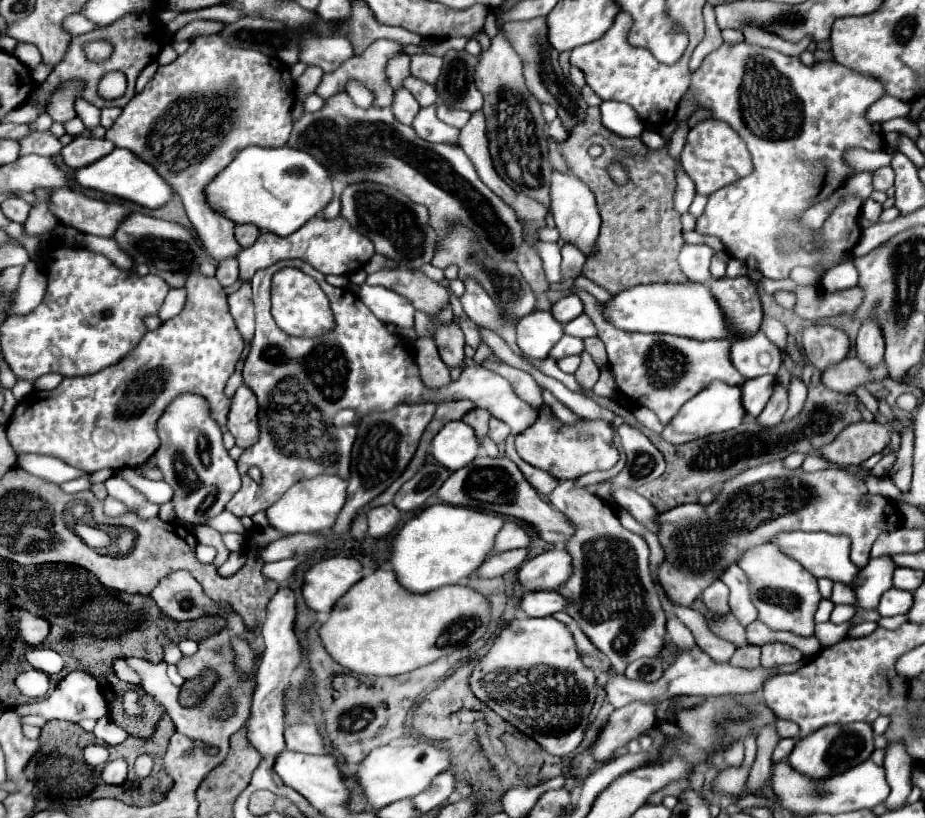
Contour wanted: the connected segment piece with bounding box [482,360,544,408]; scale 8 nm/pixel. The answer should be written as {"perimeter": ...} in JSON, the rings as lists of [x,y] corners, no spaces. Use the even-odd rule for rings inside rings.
{"perimeter":[[[484,360],[482,366],[488,368],[488,370],[492,370],[492,372],[496,372],[496,374],[500,374],[500,376],[504,376],[504,378],[512,384],[514,392],[516,392],[524,402],[528,402],[530,406],[540,408],[540,406],[544,404],[544,402],[542,402],[542,396],[540,396],[540,386],[536,384],[536,380],[534,380],[528,372],[518,370],[518,368],[512,368],[512,366],[508,366],[508,364],[490,362],[490,360]]]}

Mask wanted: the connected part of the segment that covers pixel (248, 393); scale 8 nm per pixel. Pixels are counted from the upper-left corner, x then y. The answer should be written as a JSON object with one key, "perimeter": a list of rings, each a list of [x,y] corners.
{"perimeter":[[[242,384],[232,396],[232,406],[228,414],[228,430],[236,438],[236,446],[250,448],[258,442],[258,400],[256,394]]]}

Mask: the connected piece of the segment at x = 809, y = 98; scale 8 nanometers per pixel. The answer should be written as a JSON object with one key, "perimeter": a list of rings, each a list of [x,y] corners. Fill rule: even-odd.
{"perimeter":[[[724,42],[718,50],[714,50],[714,54],[708,54],[702,66],[692,74],[688,92],[694,98],[680,100],[674,120],[688,120],[700,108],[708,108],[710,118],[718,118],[730,124],[746,140],[748,150],[752,154],[752,162],[754,162],[754,172],[750,176],[710,194],[706,210],[696,222],[696,232],[718,236],[726,246],[726,254],[732,258],[746,260],[748,256],[754,256],[760,264],[760,272],[764,274],[764,278],[772,278],[772,280],[788,278],[790,270],[796,266],[818,266],[818,264],[824,264],[826,268],[836,266],[840,258],[848,254],[860,238],[858,214],[860,214],[862,200],[846,198],[836,208],[836,214],[830,214],[830,218],[822,226],[822,232],[818,234],[810,232],[804,226],[798,226],[796,218],[804,210],[814,206],[816,202],[830,198],[848,180],[850,174],[842,160],[844,150],[848,148],[882,150],[884,148],[882,134],[876,134],[872,130],[872,124],[866,120],[866,110],[886,94],[884,84],[870,74],[860,74],[856,70],[846,68],[838,64],[836,60],[824,60],[824,62],[806,66],[800,62],[800,58],[780,54],[772,48],[752,46],[746,42],[740,42],[740,44]],[[782,234],[796,236],[802,242],[818,242],[818,248],[814,252],[780,254],[778,236]]]}

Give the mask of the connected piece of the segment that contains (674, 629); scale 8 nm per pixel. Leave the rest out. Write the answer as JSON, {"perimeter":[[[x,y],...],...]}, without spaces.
{"perimeter":[[[668,618],[668,636],[678,644],[678,646],[696,646],[696,642],[694,642],[694,638],[692,638],[692,634],[690,634],[690,630],[678,620],[678,618]]]}

